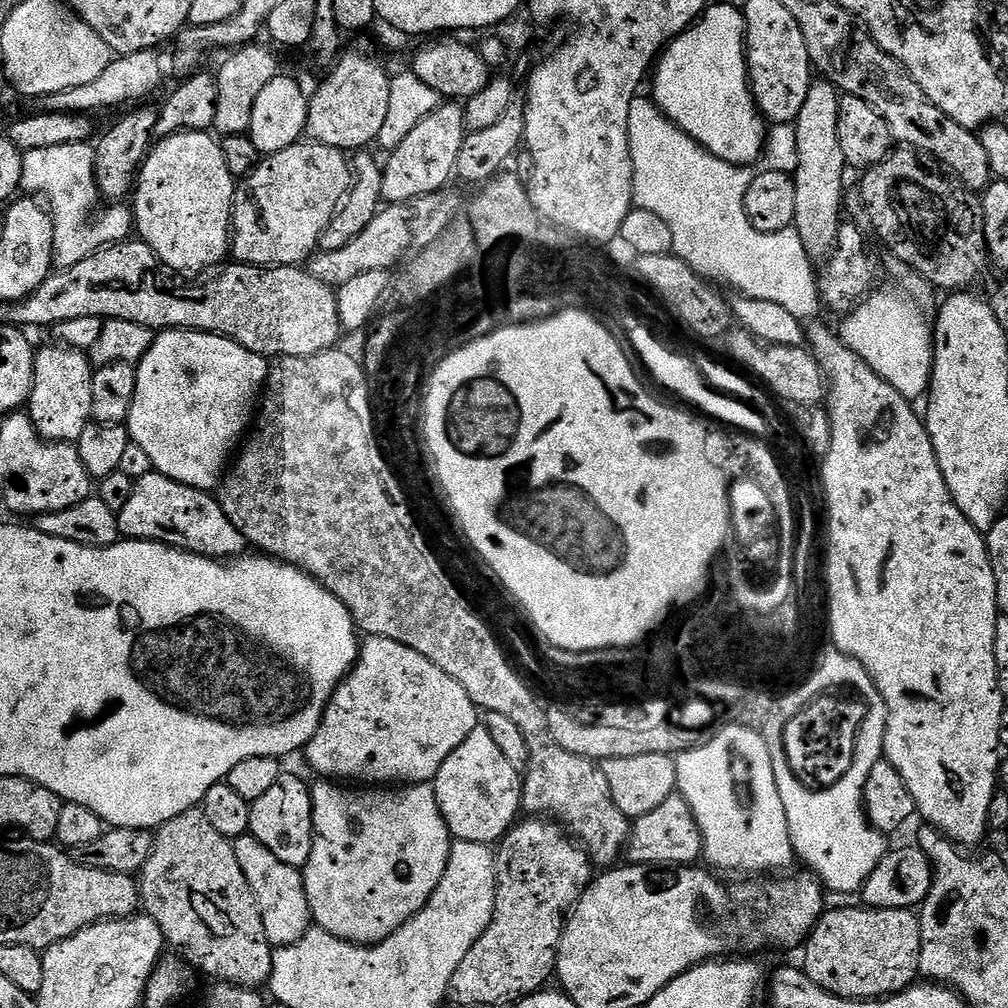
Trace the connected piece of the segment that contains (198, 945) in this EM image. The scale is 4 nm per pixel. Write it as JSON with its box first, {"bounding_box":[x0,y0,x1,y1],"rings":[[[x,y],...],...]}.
{"bounding_box":[138,807,274,989],"rings":[[[199,807],[186,810],[160,825],[155,838],[154,850],[138,874],[138,883],[143,911],[158,922],[165,945],[179,953],[197,973],[213,976],[213,981],[233,984],[236,988],[263,989],[272,973],[274,945],[266,938],[266,922],[262,922],[258,898],[250,882],[246,882],[242,866],[238,866],[233,841],[218,834]]]}

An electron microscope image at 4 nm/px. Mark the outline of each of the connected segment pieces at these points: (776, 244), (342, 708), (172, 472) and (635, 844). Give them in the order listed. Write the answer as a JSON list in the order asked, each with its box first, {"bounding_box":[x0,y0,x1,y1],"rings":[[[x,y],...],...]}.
[{"bounding_box":[628,98,822,322],"rings":[[[637,98],[630,106],[628,145],[634,170],[632,199],[635,207],[658,214],[658,218],[670,226],[670,234],[674,238],[672,251],[679,260],[690,265],[705,280],[721,280],[737,288],[741,297],[750,300],[774,302],[802,322],[819,317],[817,315],[822,312],[819,279],[795,225],[784,231],[766,234],[755,230],[746,216],[744,199],[754,175],[751,167],[731,164],[707,152],[697,140],[690,139],[681,128],[677,128],[648,98]]]},{"bounding_box":[306,636,481,786],"rings":[[[370,636],[359,645],[357,662],[353,665],[352,672],[337,686],[332,701],[326,706],[324,721],[321,722],[320,729],[316,731],[314,738],[309,742],[306,749],[308,764],[317,772],[317,777],[333,782],[351,782],[356,786],[428,784],[435,781],[438,770],[442,770],[442,762],[446,762],[446,758],[450,758],[450,754],[454,754],[454,750],[458,750],[458,746],[462,746],[462,742],[466,742],[466,738],[470,738],[470,734],[478,727],[481,720],[481,713],[470,698],[470,694],[466,694],[466,690],[462,690],[460,683],[454,678],[450,678],[450,674],[438,670],[438,666],[434,666],[434,662],[430,662],[430,658],[418,654],[418,650],[414,650],[402,642],[394,642],[394,638]]]},{"bounding_box":[126,330,270,493],"rings":[[[191,330],[161,331],[150,346],[150,350],[143,356],[139,364],[136,365],[138,386],[134,392],[134,402],[130,406],[130,414],[126,421],[131,443],[142,446],[142,450],[146,450],[146,455],[150,458],[153,469],[161,472],[166,478],[170,478],[174,482],[185,484],[191,488],[197,488],[206,493],[211,493],[213,490],[219,489],[220,481],[224,479],[226,469],[229,467],[238,445],[245,439],[246,433],[253,423],[254,413],[258,408],[258,401],[261,399],[262,393],[268,383],[269,371],[270,364],[265,357],[246,350],[246,346],[238,346],[238,342],[234,342],[225,336],[216,336],[213,332],[194,332]]]},{"bounding_box":[626,794,704,870],"rings":[[[674,794],[662,802],[662,806],[657,806],[655,810],[650,810],[650,814],[642,814],[635,817],[632,824],[632,832],[628,835],[628,847],[626,849],[627,863],[641,868],[651,868],[653,870],[663,870],[677,866],[692,866],[701,859],[704,850],[704,835],[698,830],[698,822],[690,810],[690,806],[685,802],[683,796]]]}]

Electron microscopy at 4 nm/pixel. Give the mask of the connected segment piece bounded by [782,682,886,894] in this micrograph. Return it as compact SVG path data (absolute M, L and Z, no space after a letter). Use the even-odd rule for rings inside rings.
M846 682L822 688L814 696L802 698L800 708L782 726L782 730L790 730L794 724L794 732L802 740L796 744L820 746L814 760L836 760L836 772L848 772L824 796L808 796L804 788L792 784L792 779L784 780L782 806L786 810L792 848L801 861L804 859L816 868L812 870L829 893L859 893L886 853L885 837L868 823L864 812L864 787L870 774L865 778L864 772L860 772L862 756L858 756L858 751L872 706L868 700L868 708L864 708L864 702L858 702L858 698L868 698L868 695L856 684Z

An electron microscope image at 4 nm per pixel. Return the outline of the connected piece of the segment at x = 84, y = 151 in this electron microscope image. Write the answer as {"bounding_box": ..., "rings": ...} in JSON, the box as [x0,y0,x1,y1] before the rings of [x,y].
{"bounding_box":[21,143,135,271],"rings":[[[70,143],[69,146],[52,146],[49,149],[23,153],[21,189],[27,195],[45,200],[52,213],[54,226],[53,265],[64,271],[70,266],[99,252],[109,244],[127,241],[135,229],[135,215],[124,204],[114,204],[103,212],[98,222],[91,222],[92,214],[100,203],[96,182],[96,152],[91,143]]]}

